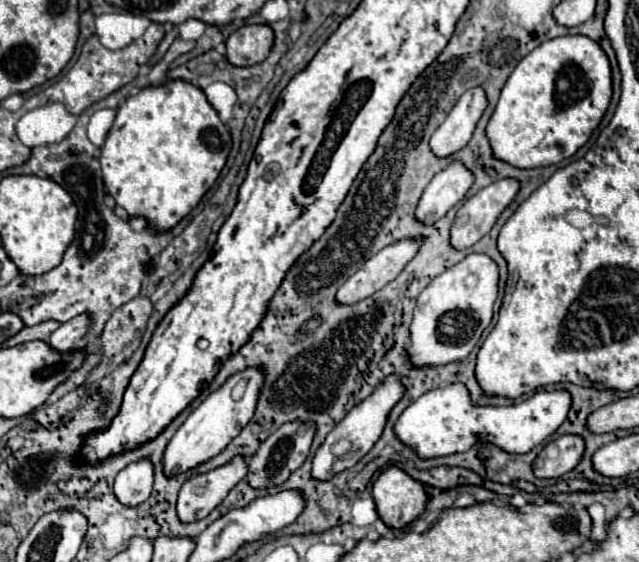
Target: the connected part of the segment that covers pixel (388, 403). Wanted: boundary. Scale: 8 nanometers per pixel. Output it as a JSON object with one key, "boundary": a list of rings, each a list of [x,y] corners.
{"boundary":[[[386,376],[374,388],[374,392],[368,398],[364,398],[360,404],[356,404],[348,412],[348,416],[340,424],[336,424],[336,428],[332,428],[332,432],[326,436],[326,442],[318,448],[318,452],[314,456],[312,476],[318,478],[318,480],[330,480],[338,472],[342,472],[346,468],[352,468],[376,444],[376,440],[380,438],[380,434],[386,426],[390,410],[402,400],[404,392],[406,392],[404,382],[398,376]]]}

